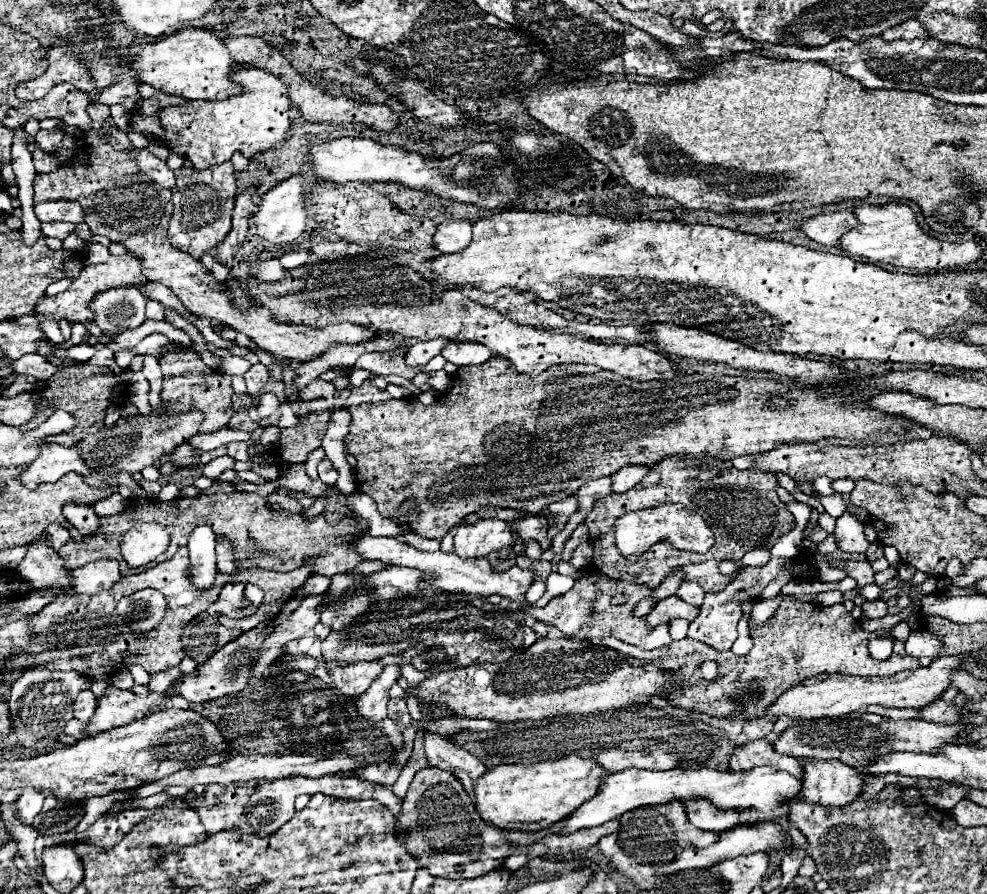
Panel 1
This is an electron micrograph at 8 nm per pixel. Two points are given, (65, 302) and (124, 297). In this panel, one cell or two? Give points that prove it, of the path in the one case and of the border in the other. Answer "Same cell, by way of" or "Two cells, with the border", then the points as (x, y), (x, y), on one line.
Two cells, with the border (94, 321), (94, 316), (92, 315), (92, 312), (89, 310), (90, 301), (99, 292), (102, 292), (102, 289), (108, 289)

